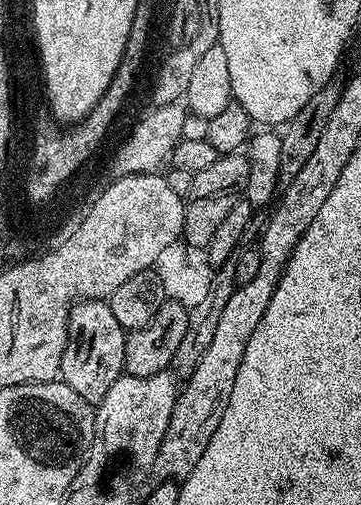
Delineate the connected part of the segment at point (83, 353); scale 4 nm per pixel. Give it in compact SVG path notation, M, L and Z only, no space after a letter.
M84 299L76 302L69 313L67 326L67 344L65 353L61 357L59 374L62 382L73 389L73 393L81 393L85 401L97 405L109 393L109 385L117 381L124 374L125 341L128 332L113 317L110 302L101 299Z

